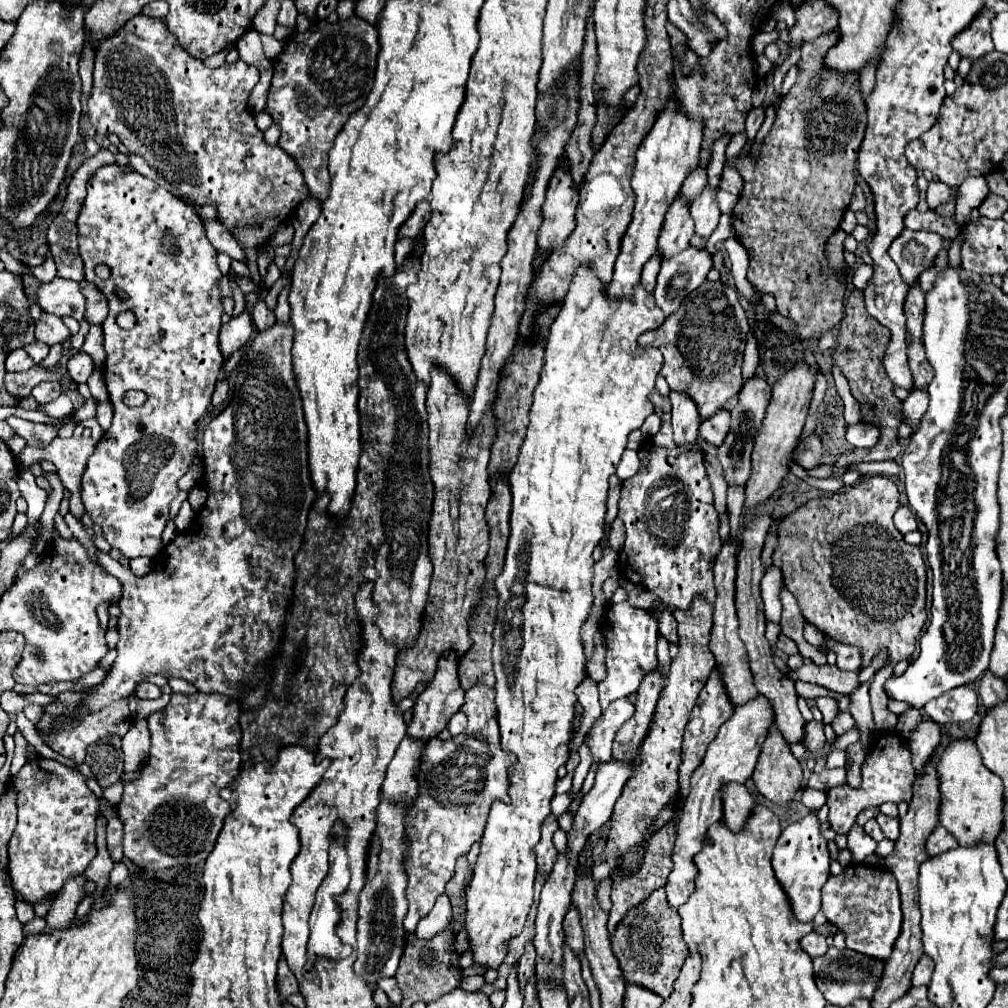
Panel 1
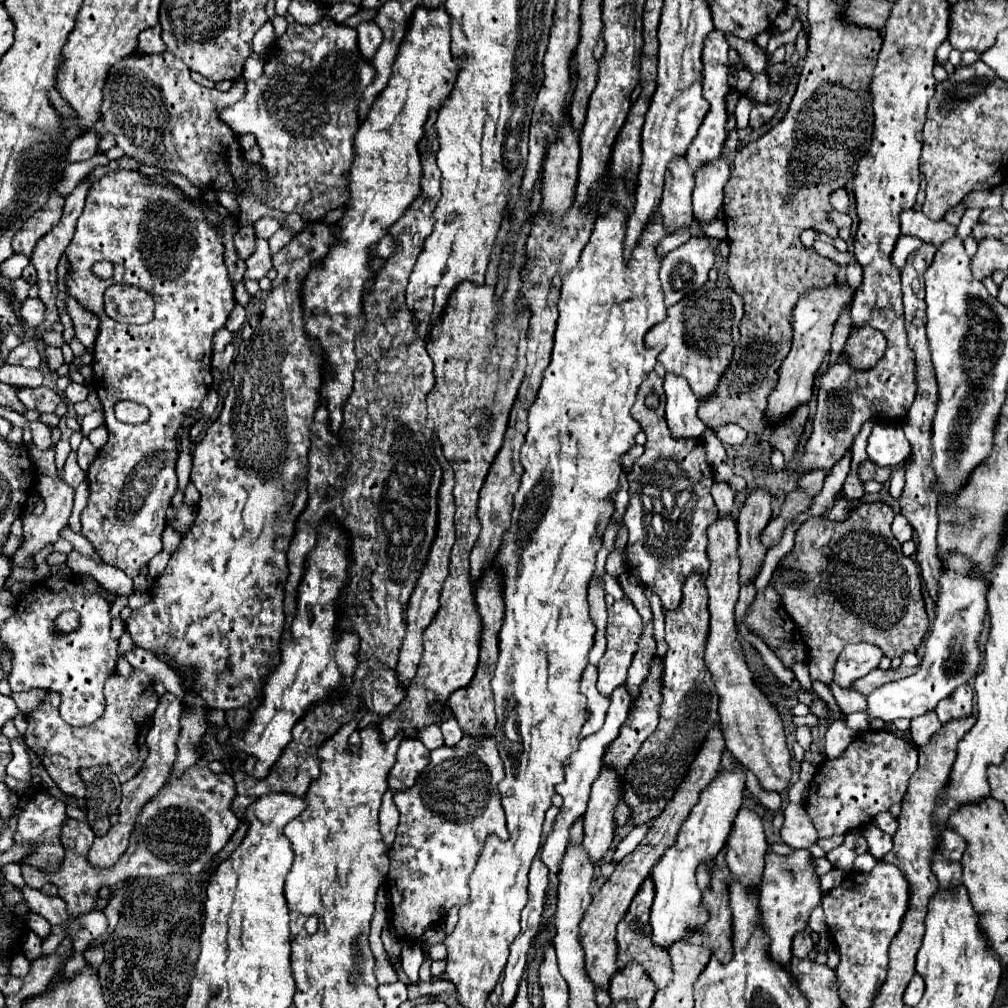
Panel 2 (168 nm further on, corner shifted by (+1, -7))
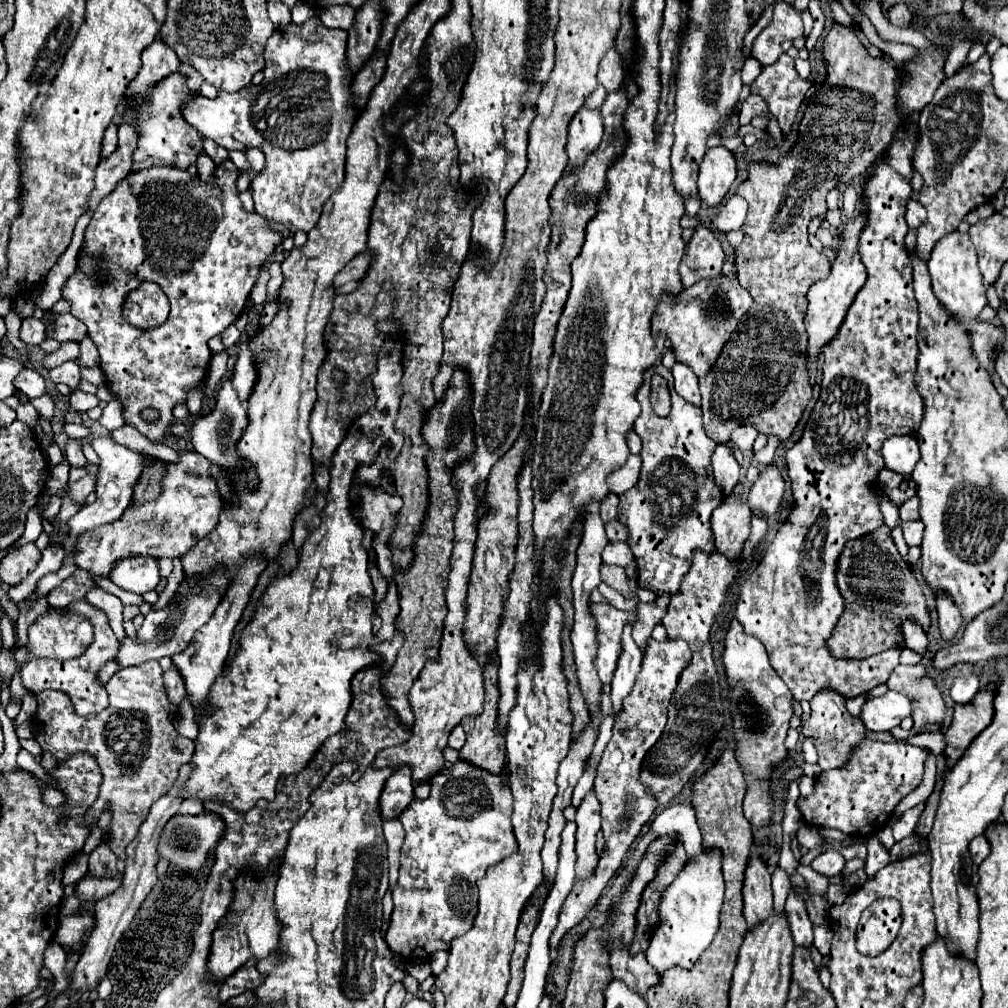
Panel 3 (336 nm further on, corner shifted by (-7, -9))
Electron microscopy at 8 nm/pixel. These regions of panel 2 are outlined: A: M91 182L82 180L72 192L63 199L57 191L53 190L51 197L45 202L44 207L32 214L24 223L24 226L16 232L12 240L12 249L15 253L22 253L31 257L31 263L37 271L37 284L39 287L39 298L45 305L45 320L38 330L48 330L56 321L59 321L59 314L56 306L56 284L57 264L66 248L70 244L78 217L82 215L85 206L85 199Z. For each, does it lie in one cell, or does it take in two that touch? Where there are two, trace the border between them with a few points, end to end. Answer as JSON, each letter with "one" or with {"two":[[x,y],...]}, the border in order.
{"A":{"two":[[65,199],[59,221],[35,244],[31,251],[31,256]]}}

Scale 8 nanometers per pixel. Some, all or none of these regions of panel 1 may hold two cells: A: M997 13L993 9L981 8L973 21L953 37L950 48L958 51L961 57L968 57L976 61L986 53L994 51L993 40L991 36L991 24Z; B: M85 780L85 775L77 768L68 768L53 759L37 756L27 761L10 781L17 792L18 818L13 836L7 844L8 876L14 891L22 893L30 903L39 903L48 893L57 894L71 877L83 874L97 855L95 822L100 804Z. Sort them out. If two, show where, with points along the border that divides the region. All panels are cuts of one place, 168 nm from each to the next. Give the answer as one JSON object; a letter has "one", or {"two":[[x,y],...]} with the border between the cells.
{"A":"one","B":"one"}

